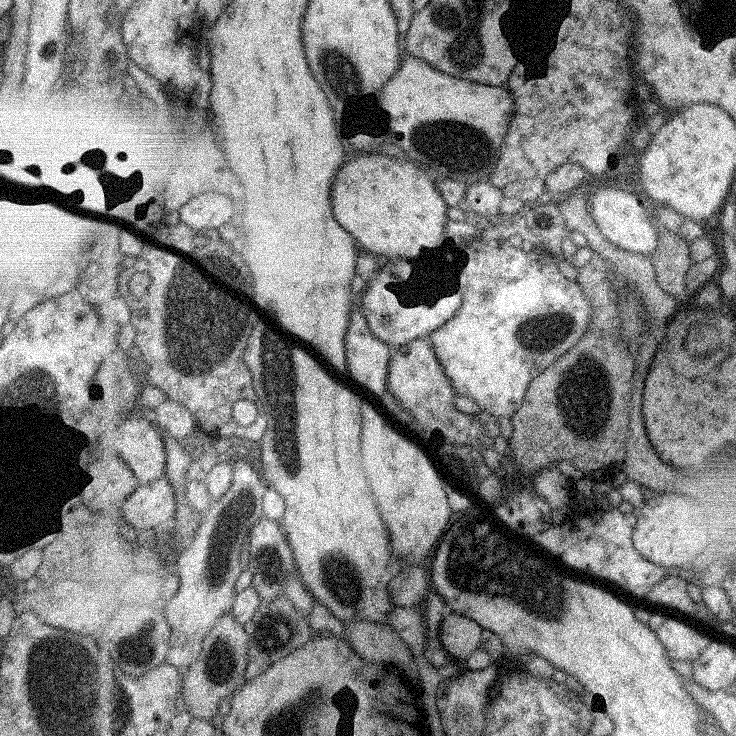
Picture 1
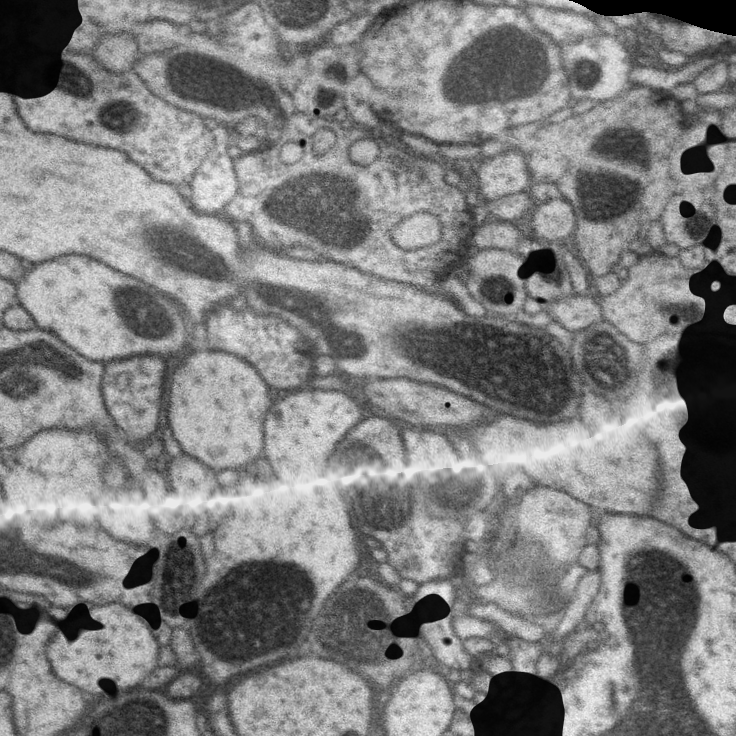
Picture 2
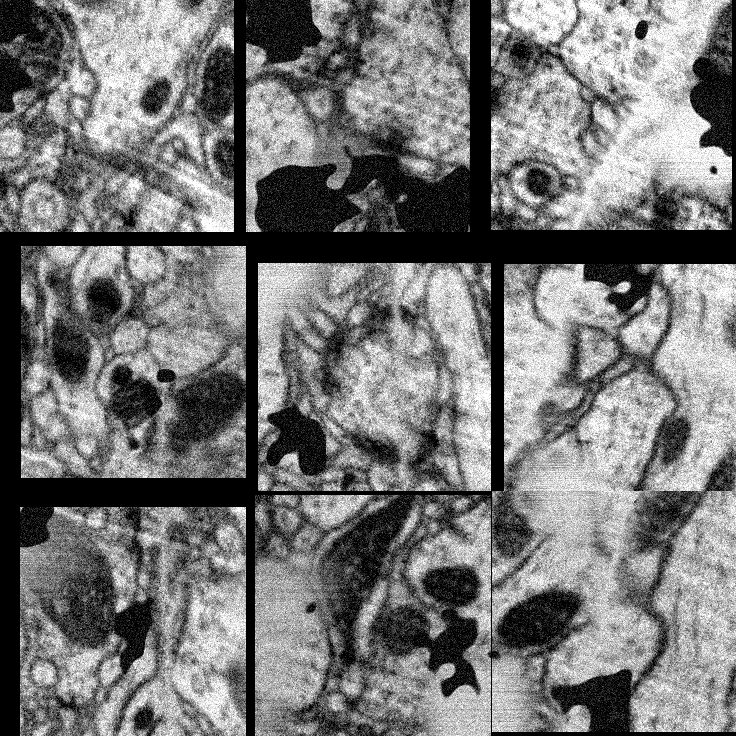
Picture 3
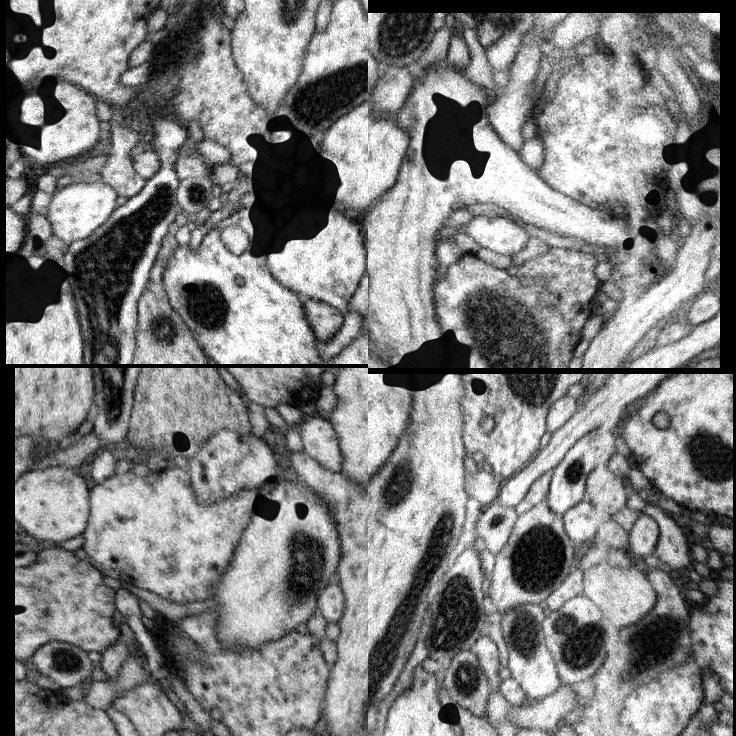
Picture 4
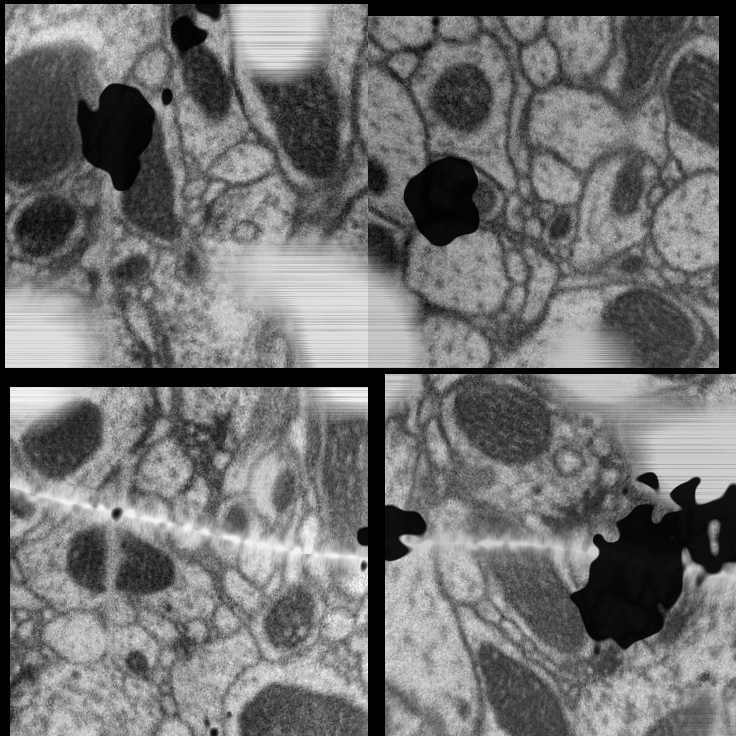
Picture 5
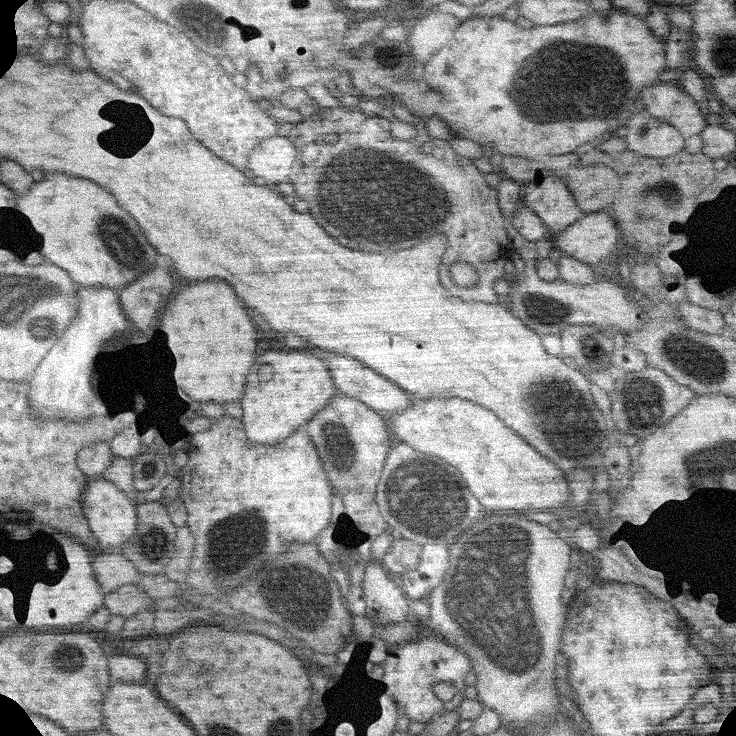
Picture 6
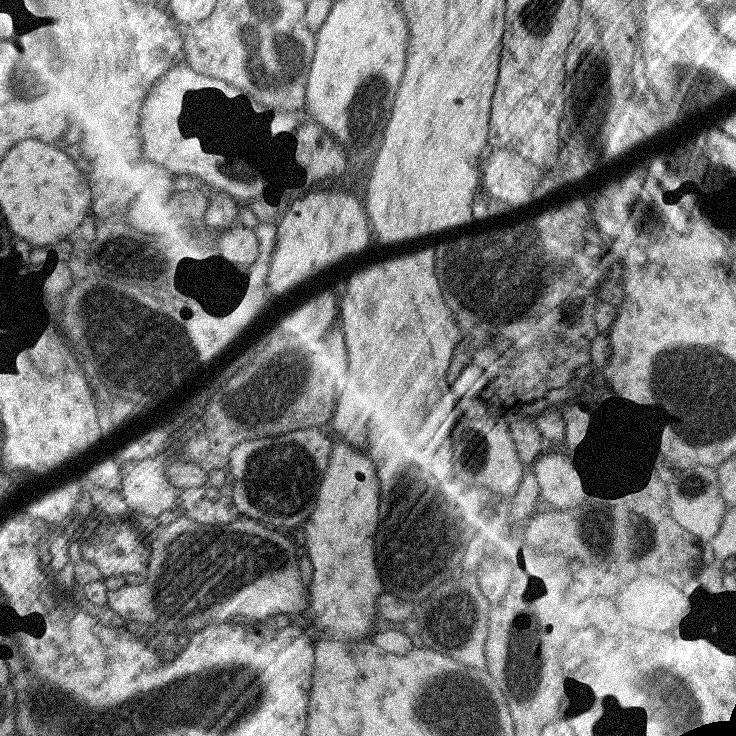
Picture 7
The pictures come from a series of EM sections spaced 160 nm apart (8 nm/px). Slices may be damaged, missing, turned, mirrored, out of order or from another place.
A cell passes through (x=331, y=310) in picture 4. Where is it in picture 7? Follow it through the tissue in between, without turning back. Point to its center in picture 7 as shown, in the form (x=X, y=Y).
(x=287, y=391)

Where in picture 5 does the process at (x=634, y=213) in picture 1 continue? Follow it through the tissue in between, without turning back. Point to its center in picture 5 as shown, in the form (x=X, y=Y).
(x=551, y=181)

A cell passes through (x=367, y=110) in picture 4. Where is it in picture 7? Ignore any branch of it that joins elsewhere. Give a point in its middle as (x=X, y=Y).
(x=322, y=250)

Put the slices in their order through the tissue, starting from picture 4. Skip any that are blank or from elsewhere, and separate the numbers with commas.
4, 3, 1, 6, 7, 2, 5

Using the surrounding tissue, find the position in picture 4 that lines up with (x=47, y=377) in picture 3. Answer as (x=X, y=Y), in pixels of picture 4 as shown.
(x=498, y=631)

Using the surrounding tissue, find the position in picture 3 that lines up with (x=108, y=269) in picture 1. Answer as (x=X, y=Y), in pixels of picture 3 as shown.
(x=163, y=535)

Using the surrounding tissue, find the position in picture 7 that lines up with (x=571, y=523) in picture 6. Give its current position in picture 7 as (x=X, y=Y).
(x=324, y=610)

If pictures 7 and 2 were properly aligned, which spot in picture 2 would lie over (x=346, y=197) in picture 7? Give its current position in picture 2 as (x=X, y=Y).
(x=177, y=344)

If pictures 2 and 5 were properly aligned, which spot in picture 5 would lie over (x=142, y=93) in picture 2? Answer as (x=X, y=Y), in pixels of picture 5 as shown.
(x=173, y=83)

